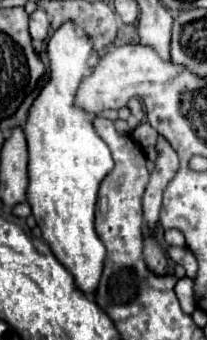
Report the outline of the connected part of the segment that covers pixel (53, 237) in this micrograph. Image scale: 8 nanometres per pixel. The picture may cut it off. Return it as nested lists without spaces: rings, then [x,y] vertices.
[[[64,23],[50,37],[50,79],[34,101],[24,125],[30,151],[28,203],[32,215],[56,259],[70,271],[74,285],[86,295],[96,293],[106,257],[106,247],[94,231],[96,193],[100,181],[114,167],[108,145],[92,127],[92,115],[74,107],[74,95],[80,81],[92,73],[86,65],[92,55],[92,41],[72,23]]]

